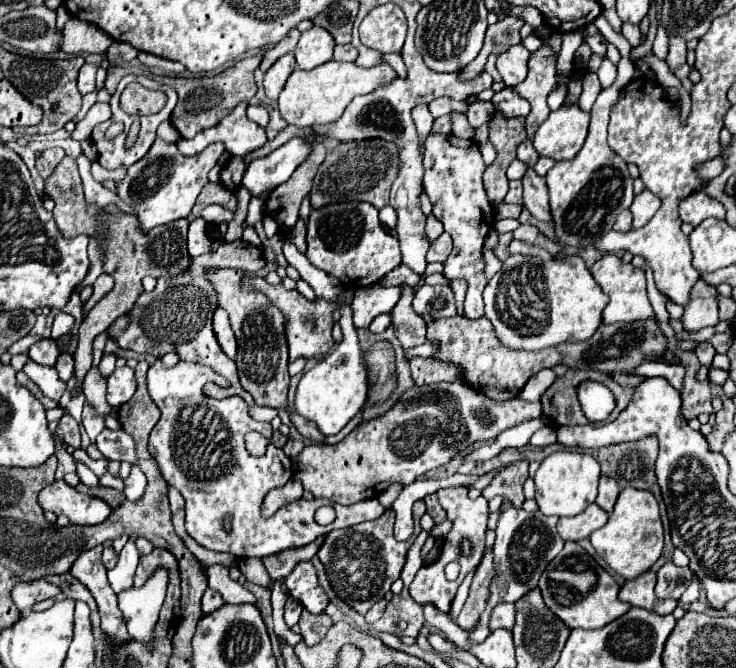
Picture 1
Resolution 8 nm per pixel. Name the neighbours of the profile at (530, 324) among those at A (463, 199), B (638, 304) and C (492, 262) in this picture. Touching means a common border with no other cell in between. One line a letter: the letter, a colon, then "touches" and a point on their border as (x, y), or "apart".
A: touches (482, 298)
B: touches (601, 291)
C: touches (496, 271)

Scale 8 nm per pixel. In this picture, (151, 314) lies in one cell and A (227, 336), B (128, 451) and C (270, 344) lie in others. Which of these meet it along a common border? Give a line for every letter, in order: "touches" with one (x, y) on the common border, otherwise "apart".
A: touches (217, 338)
B: apart
C: touches (212, 283)

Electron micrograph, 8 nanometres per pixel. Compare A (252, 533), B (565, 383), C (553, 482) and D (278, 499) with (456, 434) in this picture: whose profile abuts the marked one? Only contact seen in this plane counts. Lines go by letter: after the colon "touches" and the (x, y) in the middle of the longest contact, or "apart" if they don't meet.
A: touches (344, 504)
B: touches (541, 407)
C: apart
D: touches (300, 481)

